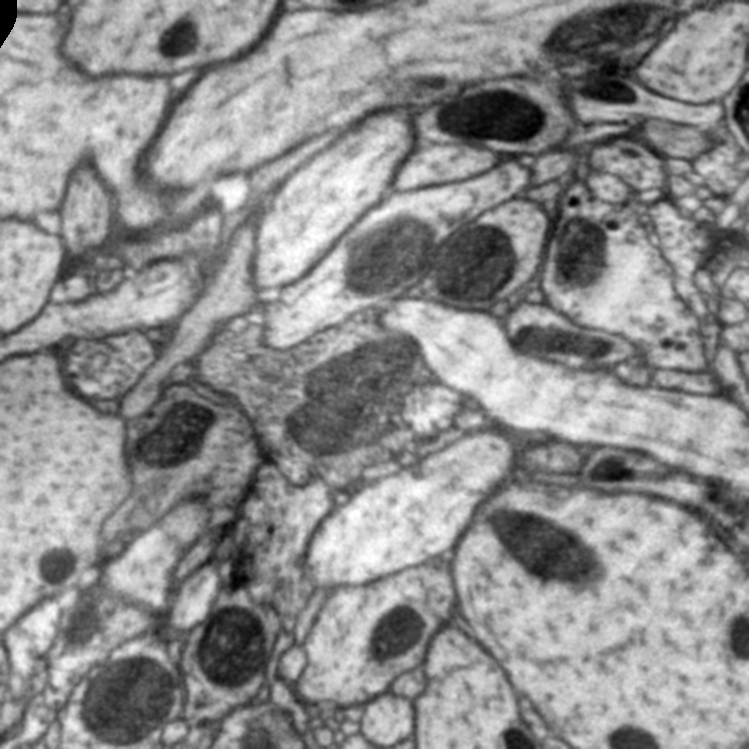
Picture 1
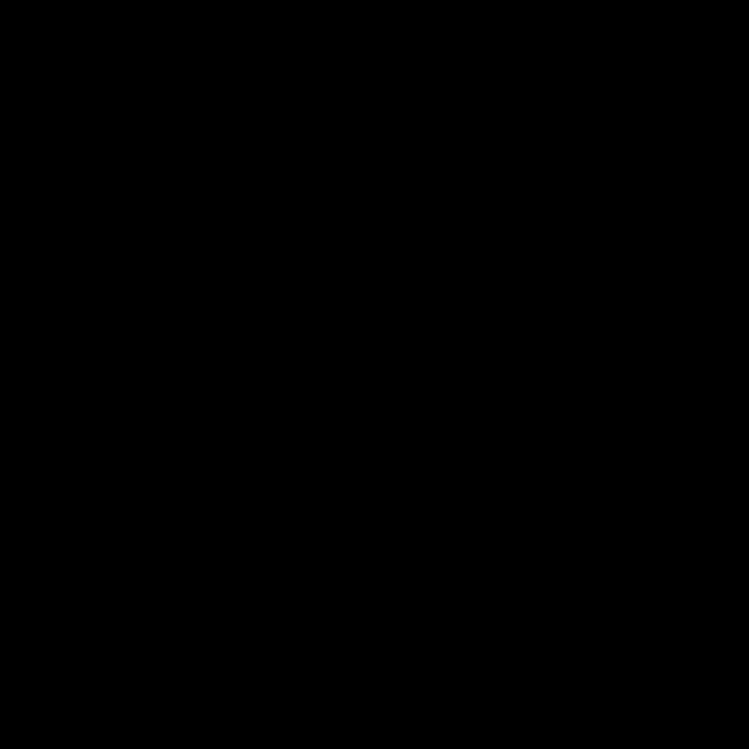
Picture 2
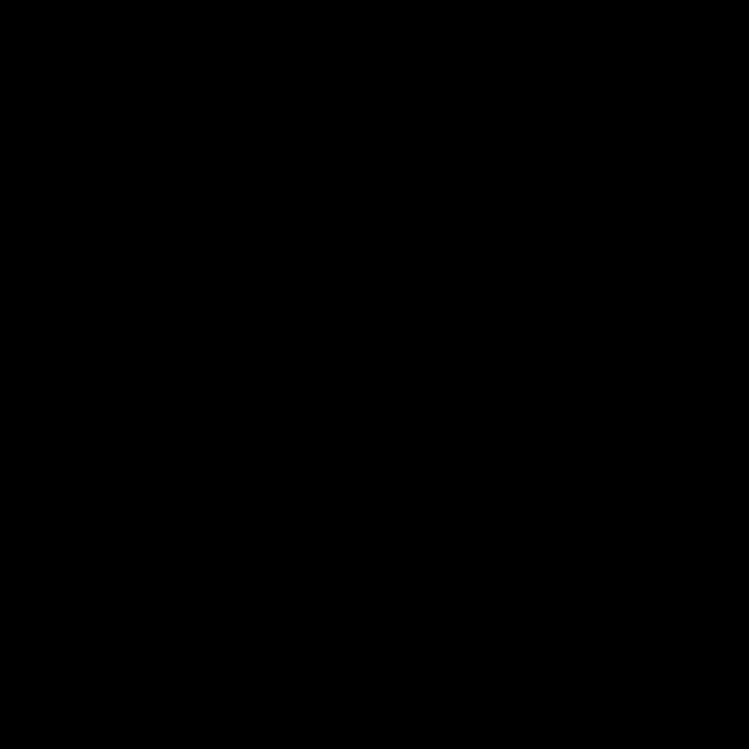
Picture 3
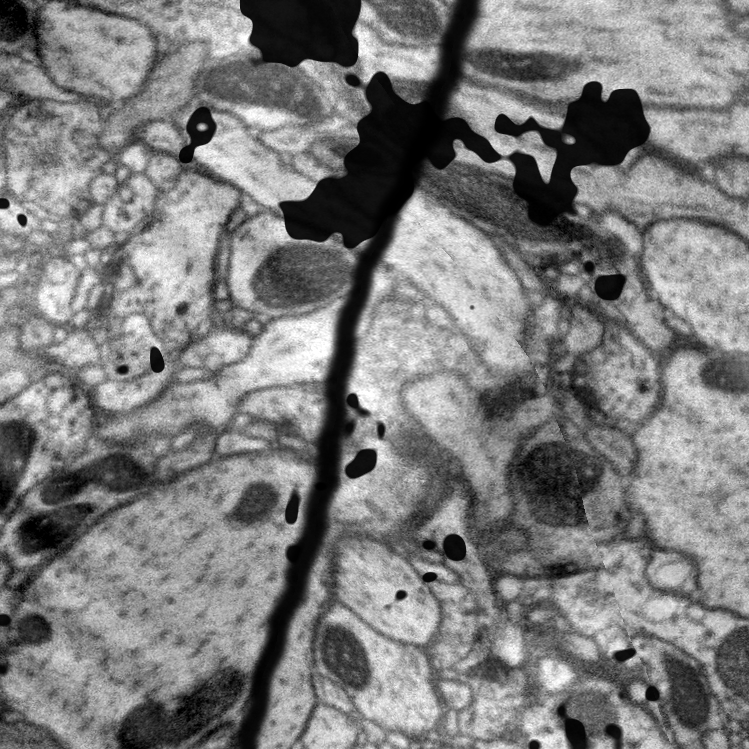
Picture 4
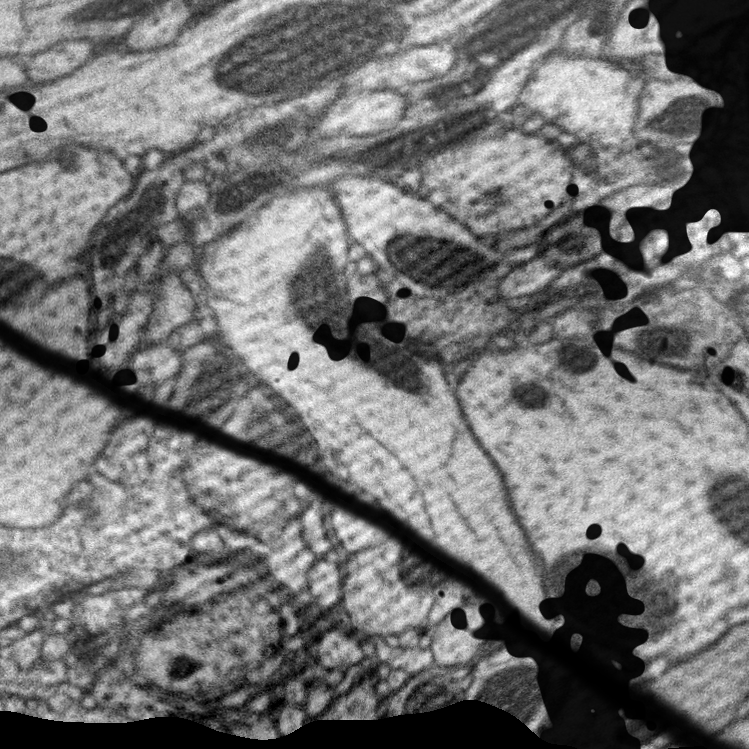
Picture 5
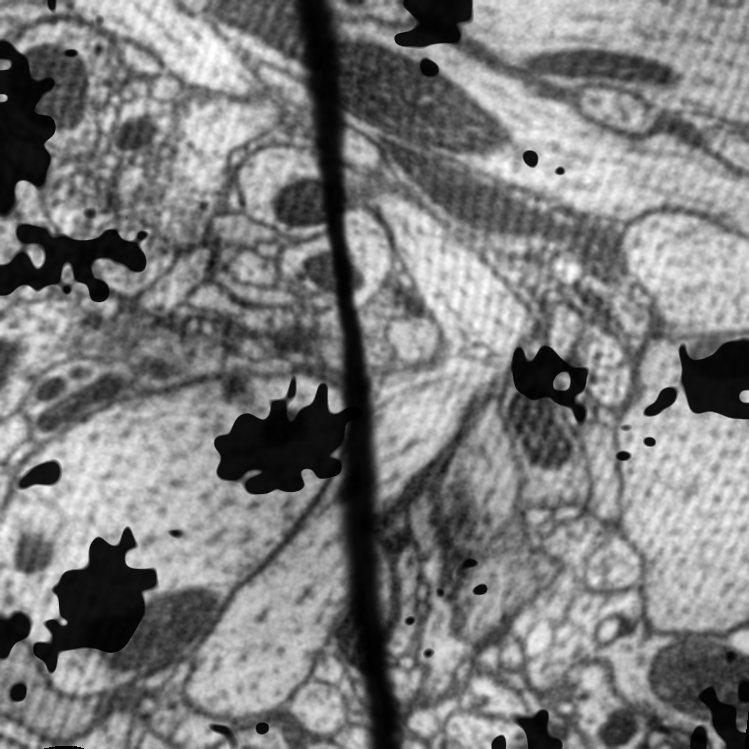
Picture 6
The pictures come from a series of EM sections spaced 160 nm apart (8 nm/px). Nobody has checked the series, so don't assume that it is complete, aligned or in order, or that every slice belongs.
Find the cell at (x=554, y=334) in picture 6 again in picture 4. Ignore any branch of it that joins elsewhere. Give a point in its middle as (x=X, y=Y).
(x=587, y=331)

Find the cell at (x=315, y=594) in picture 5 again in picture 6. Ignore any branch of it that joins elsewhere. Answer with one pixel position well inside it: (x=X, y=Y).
(x=404, y=688)

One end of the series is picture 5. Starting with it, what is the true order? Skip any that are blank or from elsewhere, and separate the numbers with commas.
5, 6, 4, 1

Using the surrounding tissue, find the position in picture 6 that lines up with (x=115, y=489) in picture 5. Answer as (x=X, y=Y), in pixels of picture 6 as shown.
(x=623, y=595)

